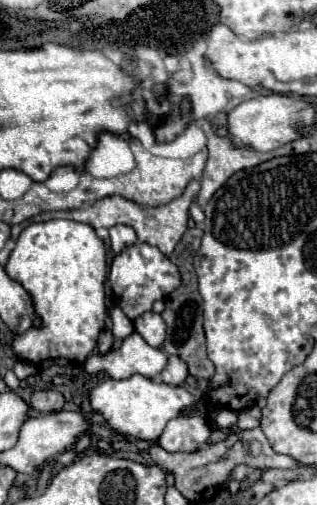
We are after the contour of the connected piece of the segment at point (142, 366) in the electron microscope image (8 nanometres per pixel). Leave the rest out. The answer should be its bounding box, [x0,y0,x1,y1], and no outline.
[85,333,167,379]

